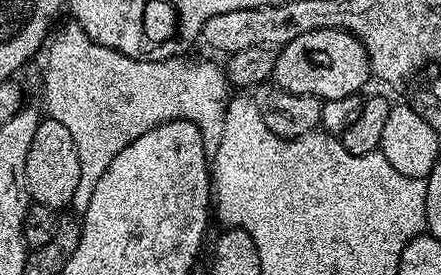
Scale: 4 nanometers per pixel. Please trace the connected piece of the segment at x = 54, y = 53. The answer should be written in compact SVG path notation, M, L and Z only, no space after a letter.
M70 21L67 24L67 27L59 26L53 32L48 50L45 52L45 114L60 121L60 125L64 125L68 133L72 133L72 141L76 141L76 153L80 157L80 185L76 185L76 193L72 193L72 201L69 204L75 211L75 216L81 217L86 214L88 201L92 201L92 189L96 189L96 181L104 177L104 169L112 165L112 157L116 157L120 149L136 141L136 137L148 133L150 129L156 129L158 125L177 119L195 123L202 131L207 156L212 157L216 153L220 137L224 137L226 105L232 98L231 88L226 82L226 72L219 64L217 67L214 63L185 63L185 58L182 57L161 61L133 59L92 41L79 23Z

